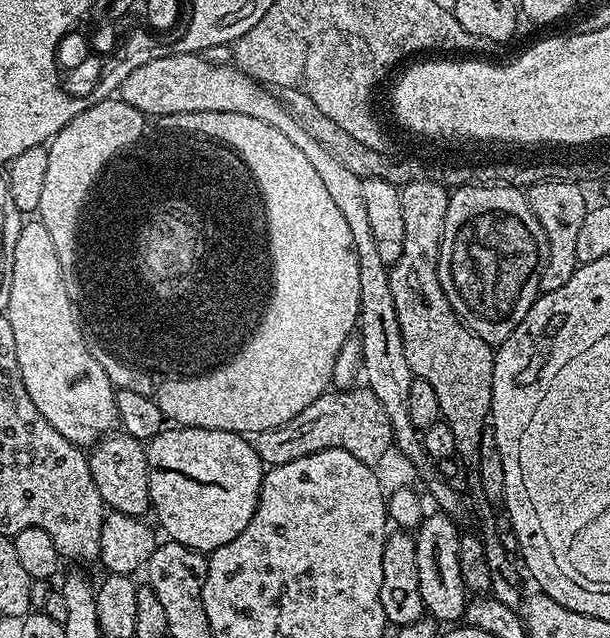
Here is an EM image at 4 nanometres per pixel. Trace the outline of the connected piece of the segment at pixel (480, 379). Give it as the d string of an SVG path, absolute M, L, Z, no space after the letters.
M423 177L400 187L402 201L402 222L404 237L402 240L402 257L391 264L389 270L390 290L394 295L394 308L397 310L398 327L402 333L402 349L406 349L406 361L410 365L413 376L422 381L430 381L434 394L438 396L440 418L443 423L450 425L454 432L454 445L459 462L463 470L469 471L468 495L466 491L466 507L472 515L486 529L491 528L497 517L494 504L482 493L482 481L476 470L480 456L480 442L486 434L484 422L489 422L494 411L492 400L492 386L494 385L494 361L496 353L493 344L482 341L480 335L464 324L454 313L446 293L442 289L442 281L438 281L438 265L440 264L440 242L444 236L444 222L448 208L449 188L438 184L434 179Z

